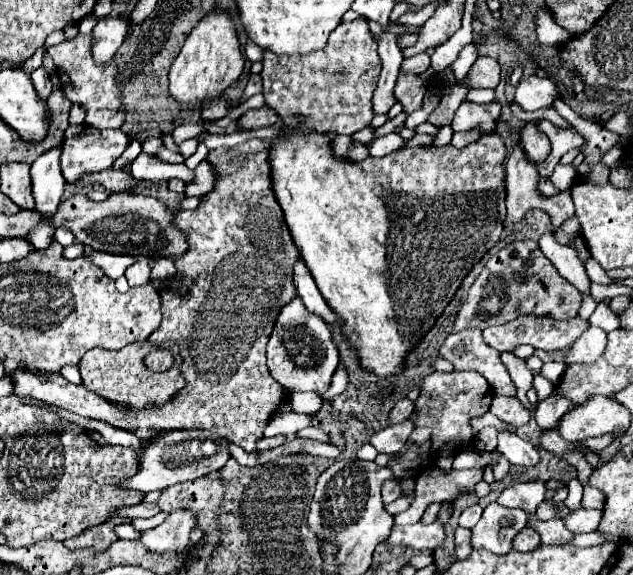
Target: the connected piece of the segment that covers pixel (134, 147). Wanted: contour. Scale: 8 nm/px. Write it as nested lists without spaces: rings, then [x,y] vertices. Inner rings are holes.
[[[133,140],[133,142],[129,144],[129,148],[125,150],[125,154],[123,154],[123,156],[121,156],[117,162],[113,162],[113,168],[115,168],[115,170],[121,170],[123,166],[131,164],[131,162],[133,162],[133,160],[135,160],[139,154],[141,154],[141,144],[139,144],[137,140]]]

